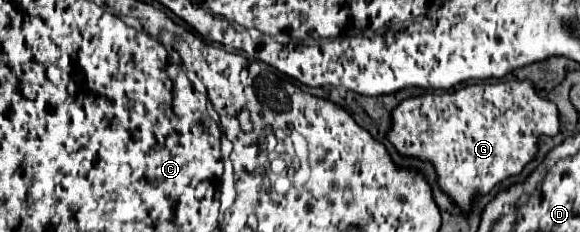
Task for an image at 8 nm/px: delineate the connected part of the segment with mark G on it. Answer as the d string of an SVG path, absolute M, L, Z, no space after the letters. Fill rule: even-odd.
M500 81L496 85L466 85L454 93L426 93L402 101L392 113L392 129L388 139L402 155L416 155L432 161L438 171L440 189L448 193L464 211L468 211L472 193L478 191L480 195L486 195L506 177L518 175L536 155L538 135L556 135L558 125L556 105L540 97L530 81Z

